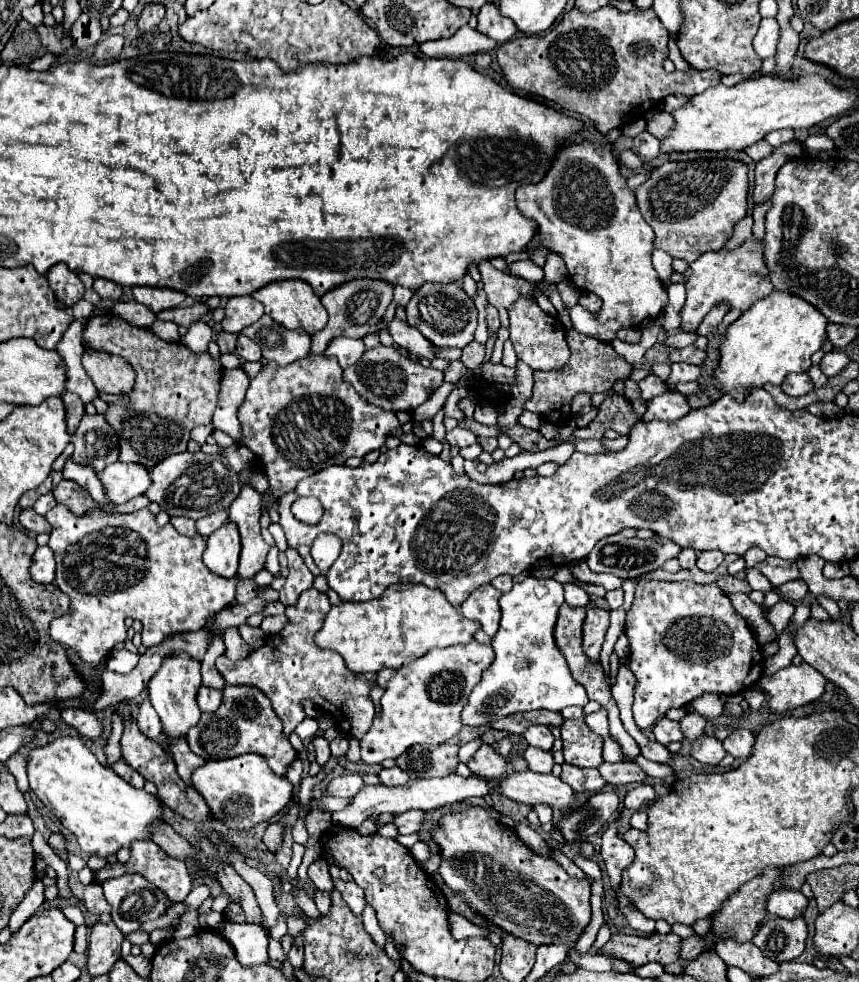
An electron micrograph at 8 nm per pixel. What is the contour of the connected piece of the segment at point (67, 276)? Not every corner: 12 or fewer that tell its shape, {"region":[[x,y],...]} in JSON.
{"region":[[64,263],[54,265],[46,279],[64,305],[82,299],[84,285]]}

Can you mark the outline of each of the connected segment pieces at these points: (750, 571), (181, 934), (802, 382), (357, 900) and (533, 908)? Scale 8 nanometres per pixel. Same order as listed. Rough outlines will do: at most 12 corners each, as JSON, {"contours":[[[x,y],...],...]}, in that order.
{"contours":[[[746,567],[746,581],[752,589],[772,589],[768,581],[756,567]],[[188,911],[178,920],[174,939],[186,938],[200,930],[198,912]],[[806,373],[786,375],[782,389],[792,397],[812,391]],[[332,879],[354,911],[362,915],[366,905],[364,891],[354,881]],[[484,807],[432,829],[438,875],[534,945],[578,939],[590,881]]]}

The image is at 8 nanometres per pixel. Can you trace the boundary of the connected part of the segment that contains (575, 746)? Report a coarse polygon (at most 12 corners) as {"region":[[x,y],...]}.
{"region":[[584,719],[560,727],[564,759],[598,767],[602,737]]}

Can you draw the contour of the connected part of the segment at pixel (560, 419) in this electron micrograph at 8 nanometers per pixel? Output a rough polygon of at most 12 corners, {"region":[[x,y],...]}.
{"region":[[566,331],[570,359],[534,371],[524,411],[564,427],[578,393],[606,393],[632,365],[610,343]]}

